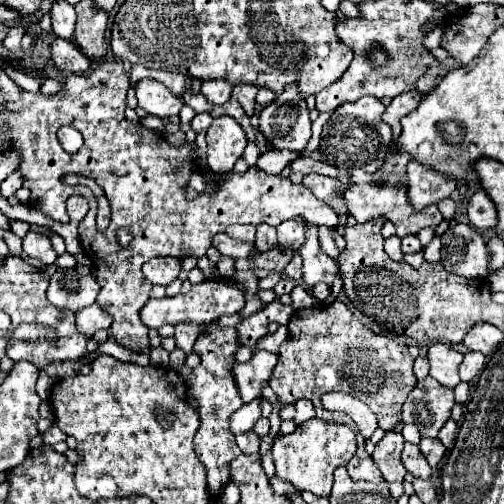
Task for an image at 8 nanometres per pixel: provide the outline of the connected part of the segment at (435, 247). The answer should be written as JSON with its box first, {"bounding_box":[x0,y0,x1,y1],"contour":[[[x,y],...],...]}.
{"bounding_box":[424,236,440,262],"contour":[[[436,236],[424,250],[426,262],[440,262],[440,238]]]}

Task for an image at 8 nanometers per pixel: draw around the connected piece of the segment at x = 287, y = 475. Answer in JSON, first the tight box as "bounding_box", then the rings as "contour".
{"bounding_box":[272,418,356,496],"contour":[[[312,418],[292,434],[280,434],[272,446],[272,458],[276,464],[276,476],[290,482],[296,490],[310,490],[316,496],[330,496],[332,472],[336,466],[346,466],[356,452],[356,436],[348,426],[328,424],[320,418]]]}

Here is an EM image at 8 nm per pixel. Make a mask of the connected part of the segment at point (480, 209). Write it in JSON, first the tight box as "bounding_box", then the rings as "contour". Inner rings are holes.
{"bounding_box":[468,188,496,230],"contour":[[[484,188],[476,190],[476,194],[468,202],[468,218],[474,228],[488,230],[496,226],[496,206],[486,194]]]}

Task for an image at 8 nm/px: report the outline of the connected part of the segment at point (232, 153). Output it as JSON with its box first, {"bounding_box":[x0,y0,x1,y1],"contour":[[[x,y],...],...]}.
{"bounding_box":[206,116,248,176],"contour":[[[230,116],[214,118],[212,126],[206,132],[206,142],[208,142],[208,168],[216,176],[230,172],[248,144],[244,130]]]}

